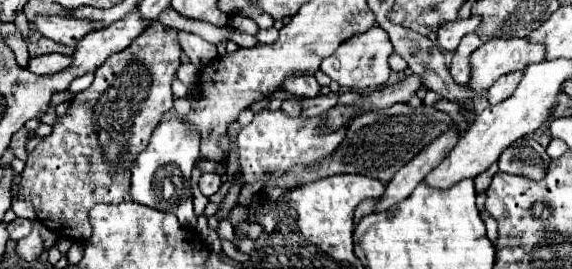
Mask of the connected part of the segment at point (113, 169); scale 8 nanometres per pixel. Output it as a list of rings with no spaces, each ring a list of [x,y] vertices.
[[[154,20],[128,48],[116,52],[114,56],[108,56],[106,62],[96,70],[92,86],[74,96],[74,100],[68,104],[66,114],[52,124],[52,134],[40,140],[40,144],[28,154],[18,188],[18,200],[32,202],[38,220],[48,230],[58,234],[58,238],[86,242],[92,232],[88,210],[100,202],[120,204],[128,200],[130,168],[136,156],[146,148],[162,116],[172,110],[170,84],[176,76],[182,54],[176,34],[178,30],[166,28],[164,24],[158,24]]]

